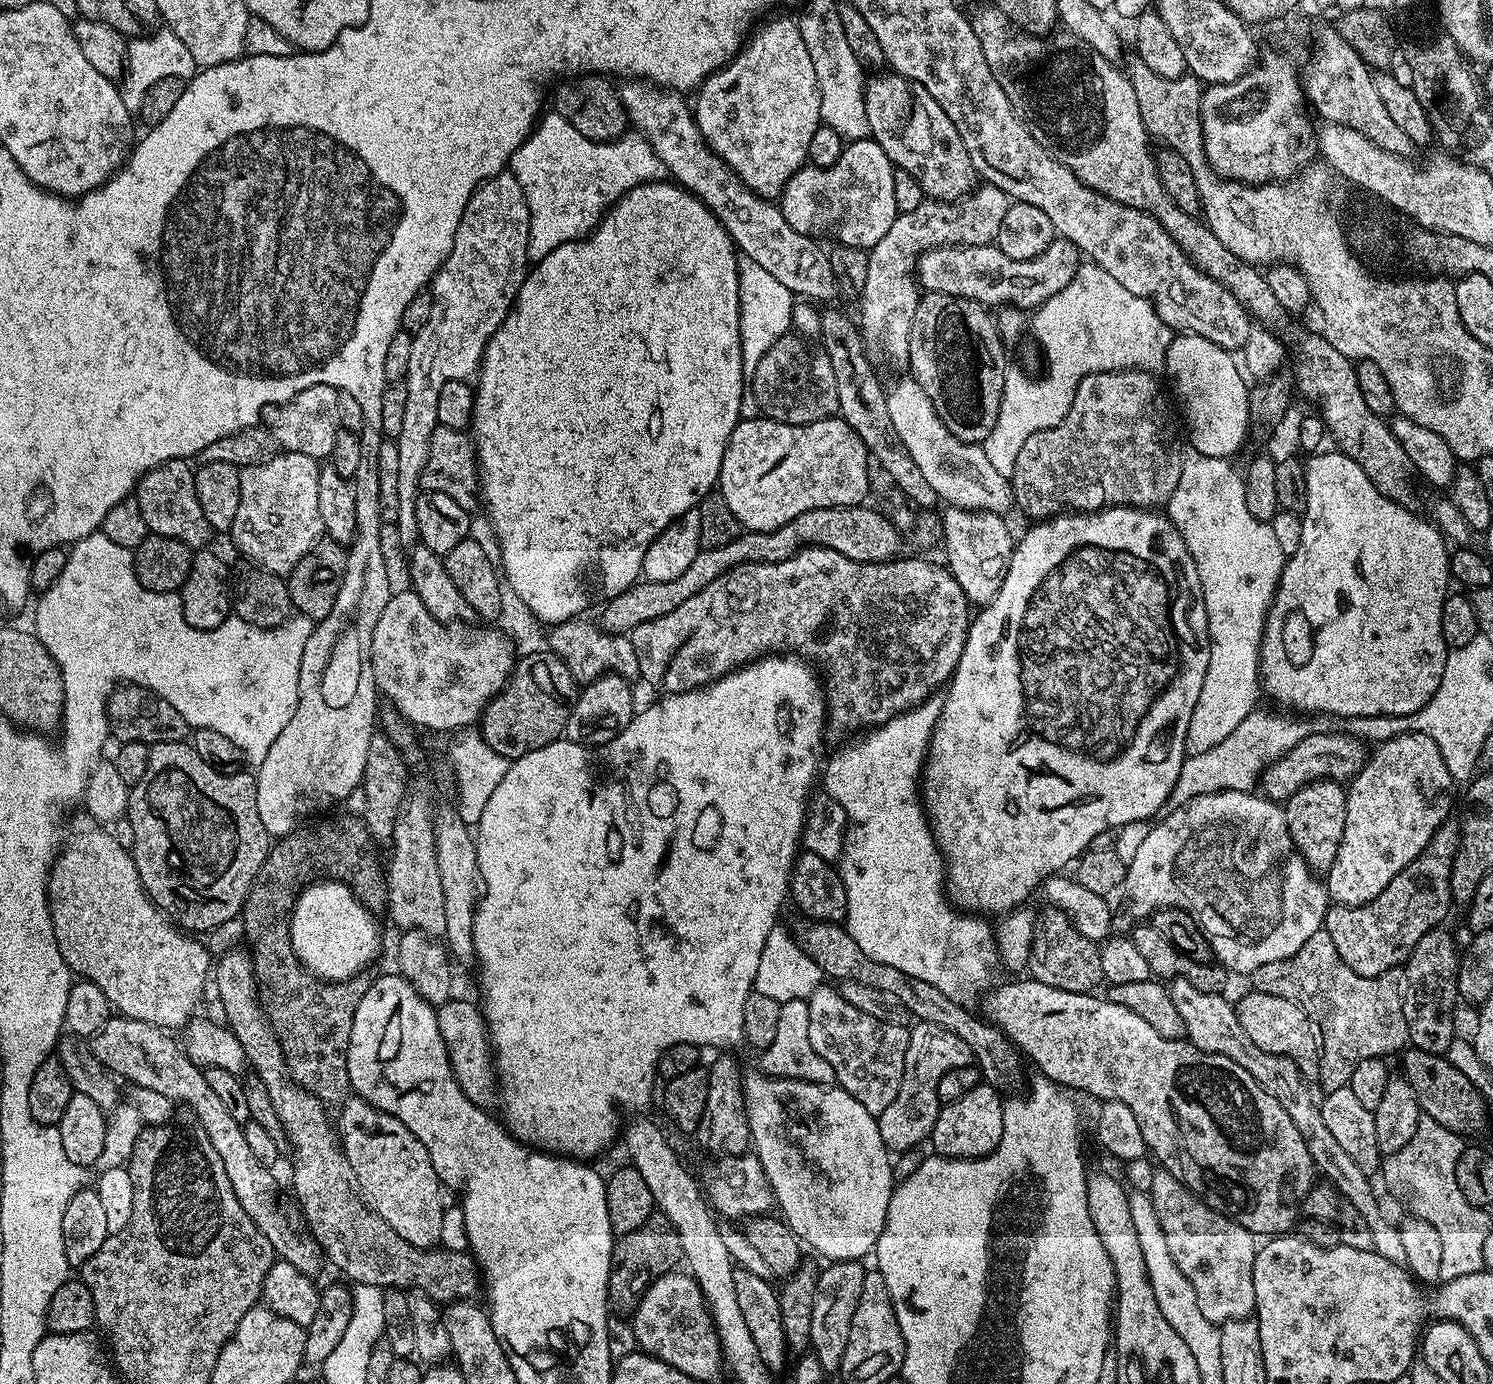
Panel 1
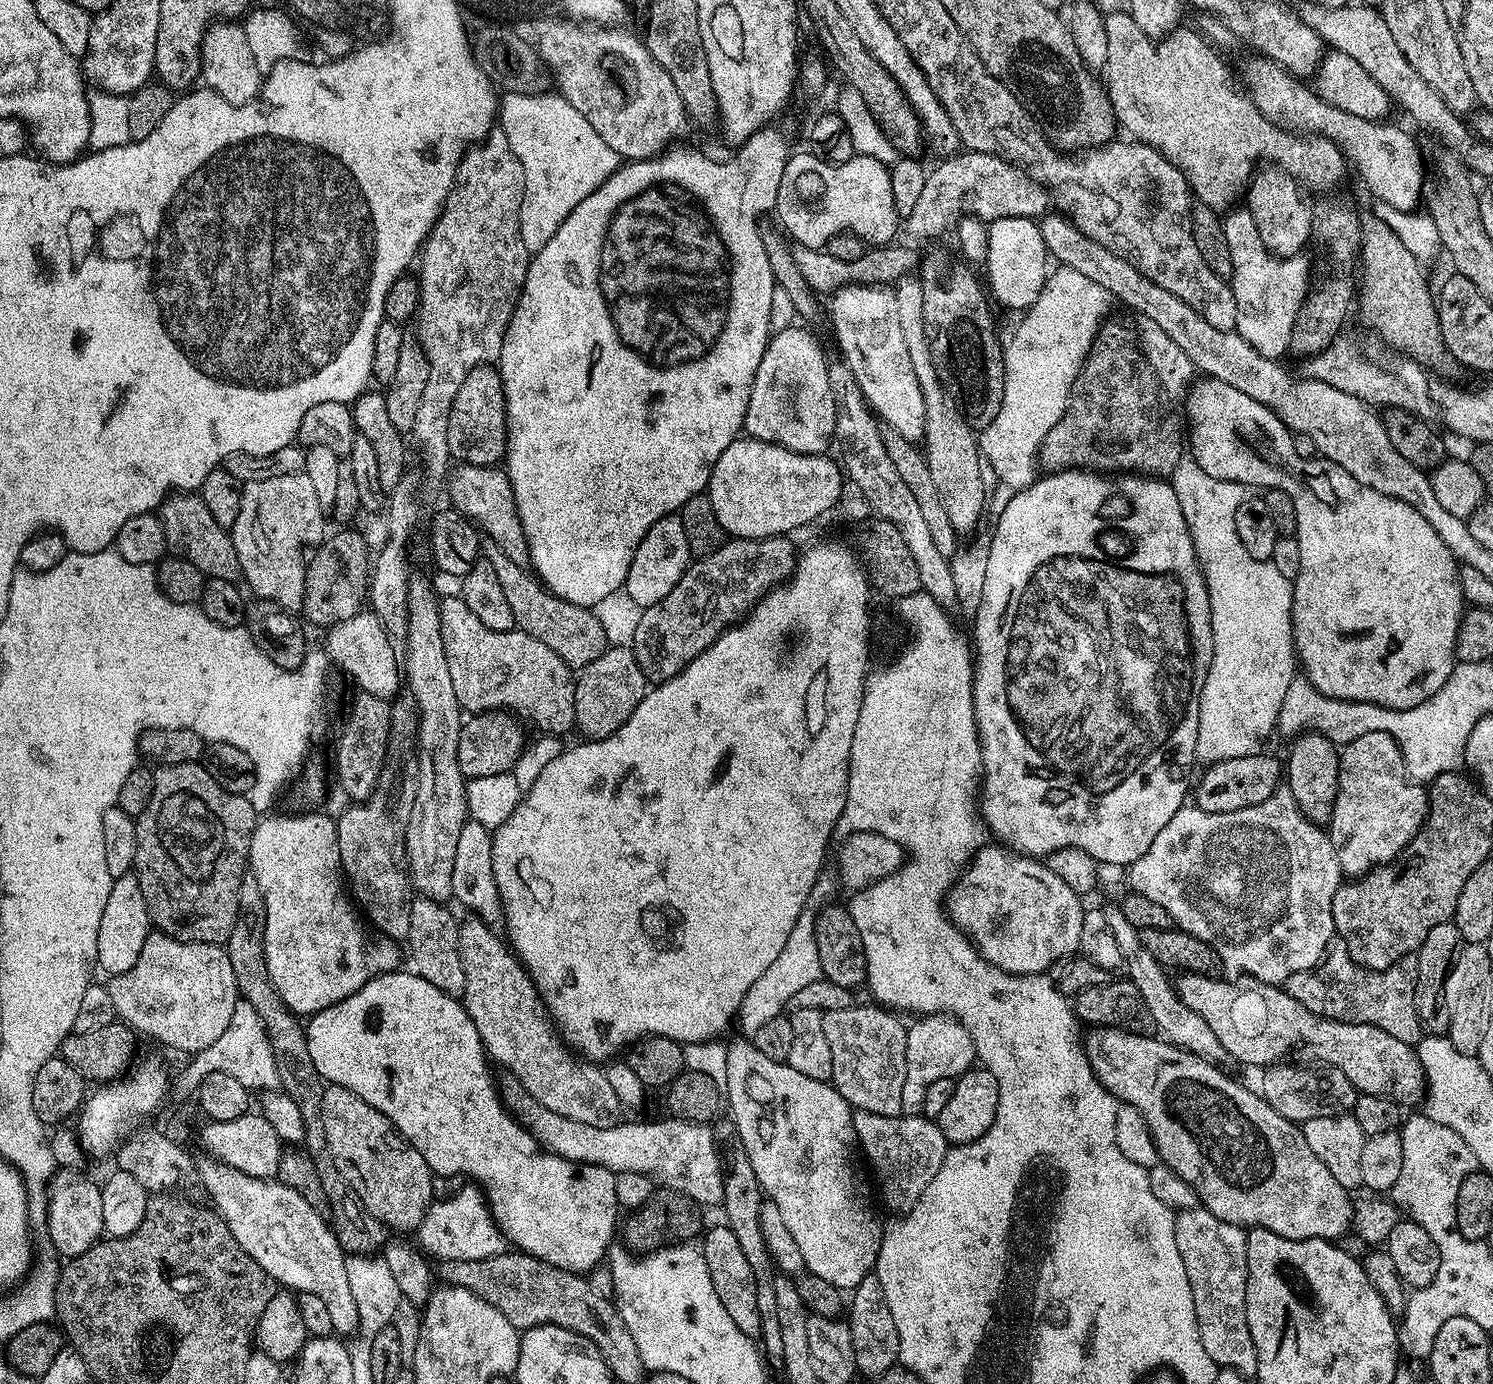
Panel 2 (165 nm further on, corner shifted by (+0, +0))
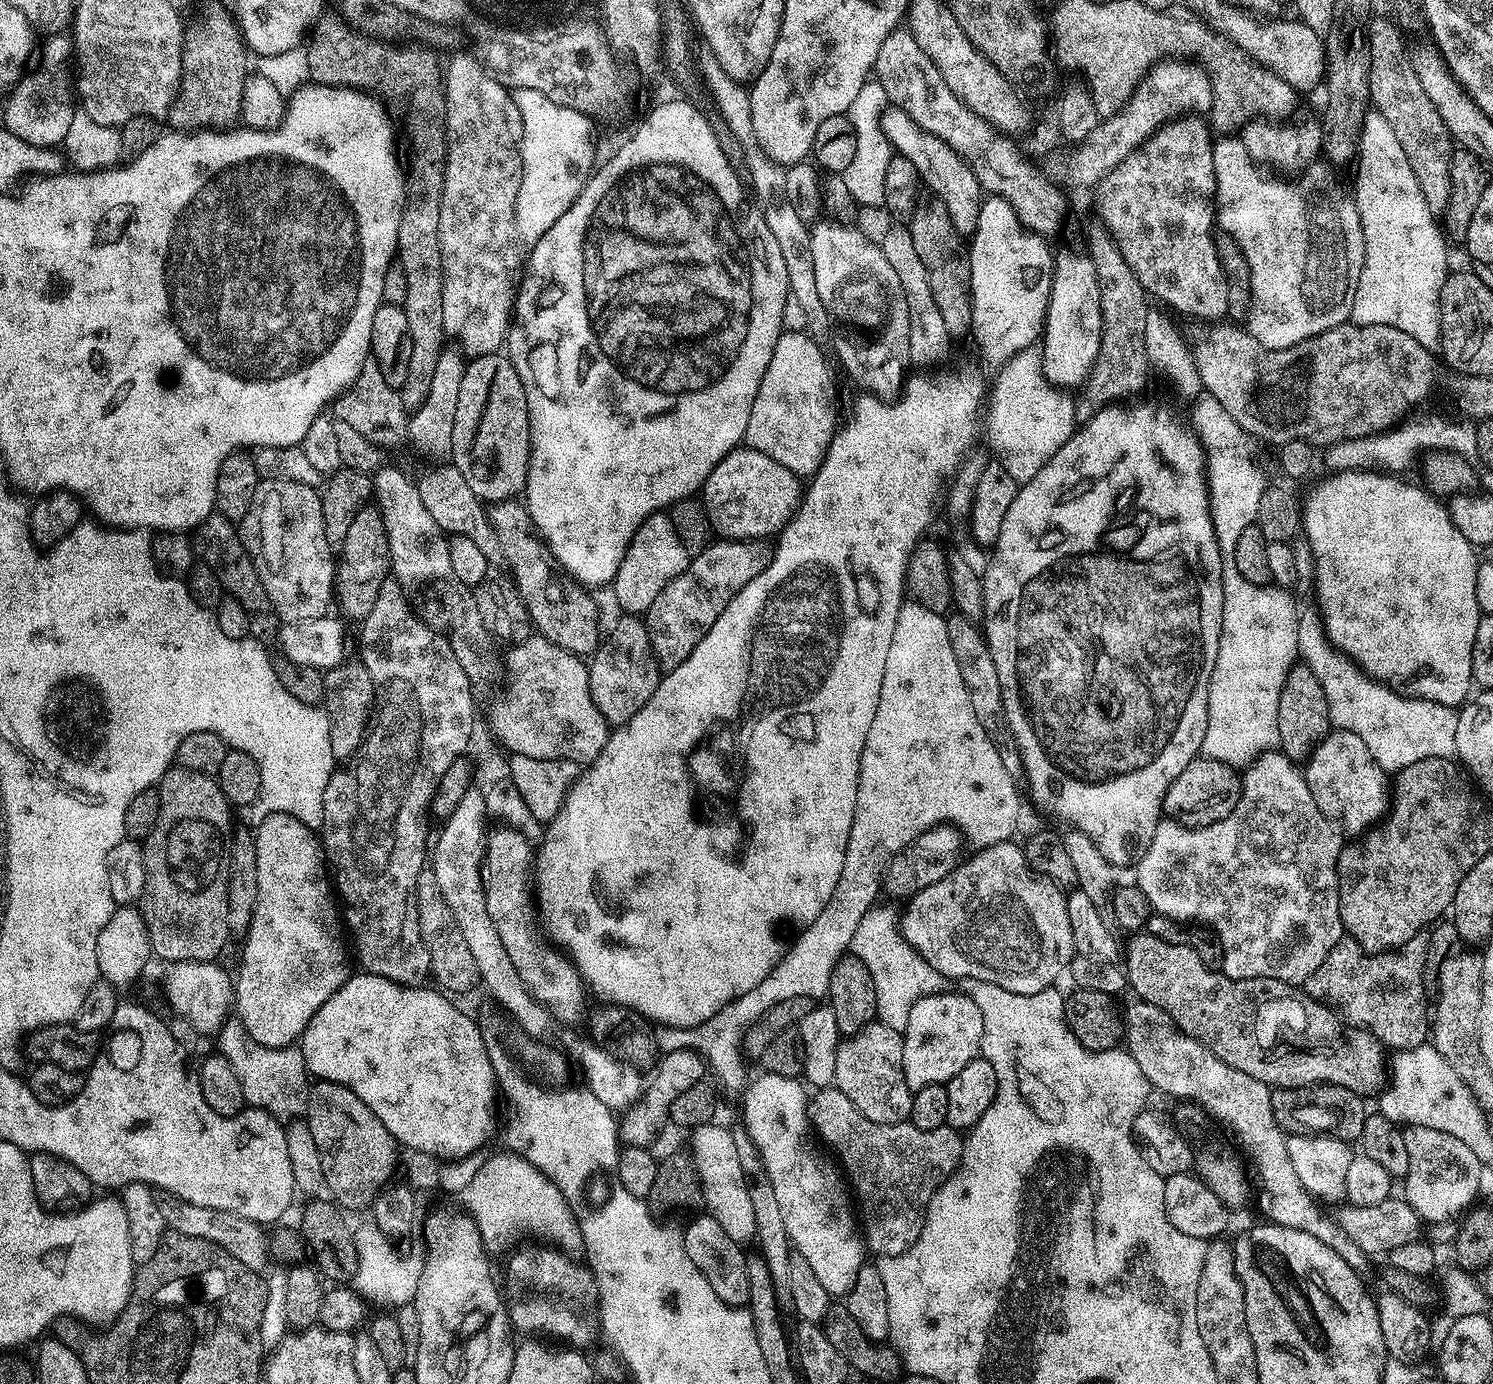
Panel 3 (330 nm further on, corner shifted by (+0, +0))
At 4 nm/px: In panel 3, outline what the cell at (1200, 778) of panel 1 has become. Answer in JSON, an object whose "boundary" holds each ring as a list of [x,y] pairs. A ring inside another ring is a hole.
{"boundary":[[[1319,611],[1300,612],[1298,622],[1299,659],[1310,666],[1314,678],[1326,694],[1328,719],[1333,729],[1353,731],[1366,742],[1378,762],[1388,774],[1402,771],[1422,758],[1452,758],[1456,756],[1458,712],[1451,704],[1439,704],[1433,700],[1414,700],[1380,684],[1360,671],[1344,653],[1328,641]]]}

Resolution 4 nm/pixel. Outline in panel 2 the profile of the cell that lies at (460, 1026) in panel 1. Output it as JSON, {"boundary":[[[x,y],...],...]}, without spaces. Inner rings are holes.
{"boundary":[[[508,1074],[503,1077],[503,1082],[499,1085],[498,1091],[502,1097],[502,1103],[537,1140],[540,1141],[541,1145],[547,1151],[553,1152],[555,1156],[561,1156],[566,1158],[570,1162],[575,1164],[593,1164],[594,1166],[602,1166],[606,1170],[611,1172],[637,1172],[638,1174],[646,1174],[646,1178],[652,1180],[653,1185],[659,1186],[661,1188],[669,1188],[671,1192],[681,1192],[686,1194],[696,1205],[705,1206],[704,1204],[716,1204],[716,1206],[723,1205],[724,1203],[724,1191],[722,1190],[722,1168],[720,1162],[722,1159],[722,1153],[716,1142],[715,1131],[707,1124],[695,1124],[694,1122],[686,1122],[685,1120],[677,1120],[675,1118],[667,1118],[668,1120],[656,1120],[653,1124],[623,1124],[623,1122],[617,1122],[606,1126],[605,1128],[599,1128],[598,1126],[586,1126],[586,1122],[574,1122],[573,1120],[567,1120],[562,1118],[562,1114],[554,1114],[554,1110],[546,1110],[546,1106],[542,1106],[532,1097],[528,1091],[523,1088],[519,1082],[517,1082],[515,1076]]]}

